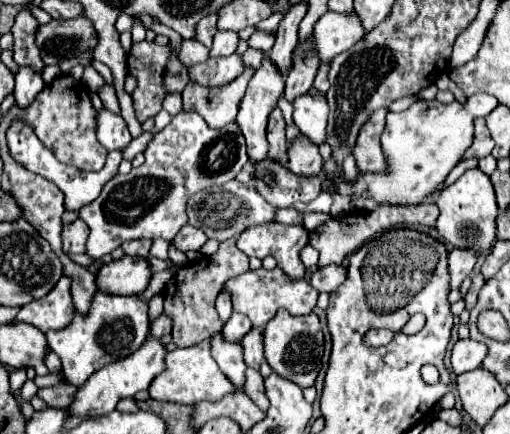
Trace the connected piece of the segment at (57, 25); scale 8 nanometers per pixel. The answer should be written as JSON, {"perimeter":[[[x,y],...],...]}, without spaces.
{"perimeter":[[[76,17],[72,21],[52,19],[50,23],[38,25],[36,29],[36,45],[46,65],[74,59],[88,47],[96,47],[96,43],[98,35],[88,17]]]}

